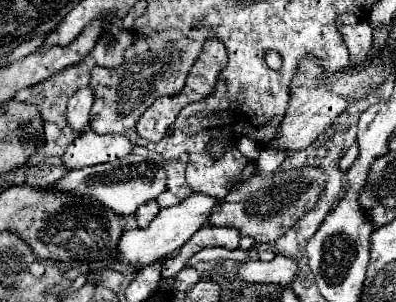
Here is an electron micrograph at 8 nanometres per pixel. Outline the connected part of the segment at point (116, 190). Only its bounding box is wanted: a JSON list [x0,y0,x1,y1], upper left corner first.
[54,153,166,215]

